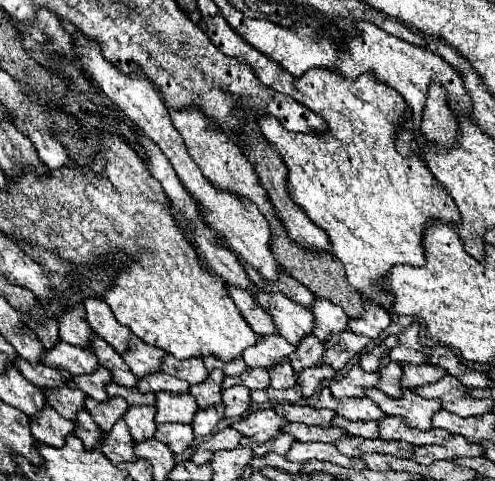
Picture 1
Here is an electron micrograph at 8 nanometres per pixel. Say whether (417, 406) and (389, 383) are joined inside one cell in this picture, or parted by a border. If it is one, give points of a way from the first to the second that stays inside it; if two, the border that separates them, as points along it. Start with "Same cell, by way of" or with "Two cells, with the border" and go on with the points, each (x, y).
Two cells, with the border (376, 387), (378, 388), (378, 390), (382, 390), (384, 394), (387, 394), (389, 397), (392, 398), (402, 398), (403, 388)

